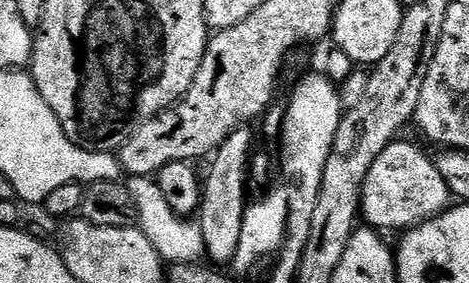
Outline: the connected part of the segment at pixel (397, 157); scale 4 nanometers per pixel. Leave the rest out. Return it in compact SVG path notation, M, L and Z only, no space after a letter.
M398 139L392 141L371 163L371 171L367 171L367 179L361 192L361 213L370 226L377 231L385 229L401 229L408 231L415 226L438 217L450 208L451 194L443 175L439 175L436 160L428 157L417 145Z

